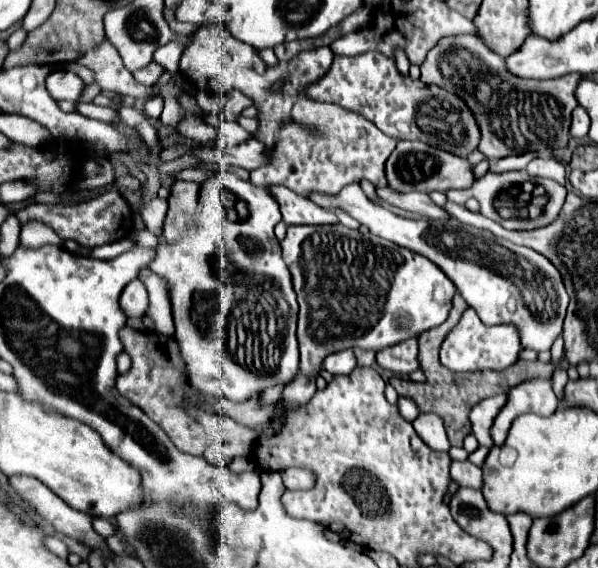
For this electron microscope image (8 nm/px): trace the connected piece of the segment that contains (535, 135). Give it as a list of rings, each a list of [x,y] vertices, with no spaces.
[[[457,35],[441,39],[421,65],[423,83],[439,83],[445,89],[457,93],[481,127],[479,151],[489,159],[501,159],[507,155],[535,153],[545,147],[567,147],[571,113],[579,105],[575,99],[575,87],[581,75],[563,75],[559,79],[521,79],[505,69],[505,59],[491,53],[475,35]]]

